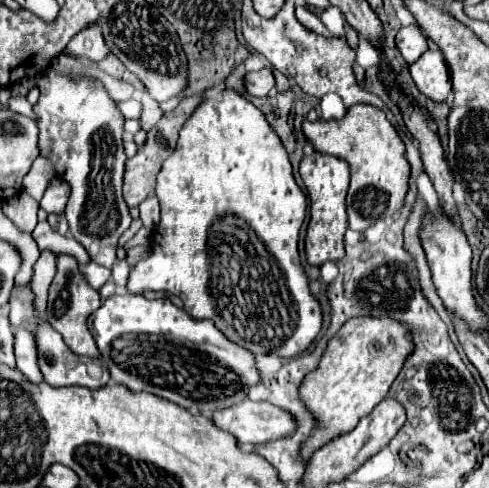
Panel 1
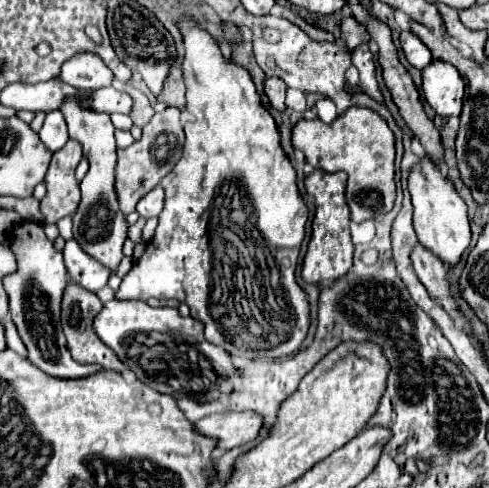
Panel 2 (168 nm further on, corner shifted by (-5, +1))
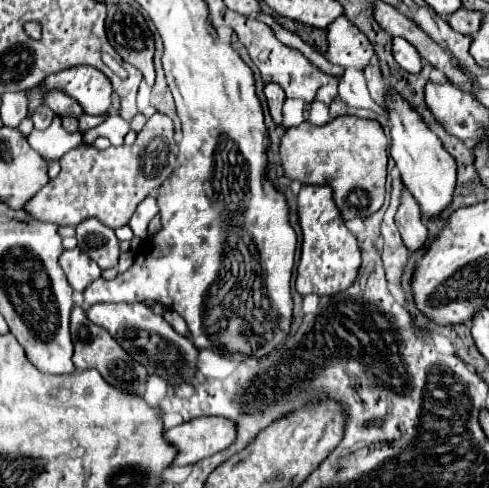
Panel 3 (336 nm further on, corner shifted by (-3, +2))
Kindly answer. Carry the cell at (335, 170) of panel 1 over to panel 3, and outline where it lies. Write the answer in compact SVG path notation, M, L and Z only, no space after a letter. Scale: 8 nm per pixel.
M303 185L297 197L299 201L299 223L303 229L301 261L297 267L295 287L301 295L335 295L351 285L361 265L361 251L355 235L345 227L345 219L333 201L333 189L327 185Z

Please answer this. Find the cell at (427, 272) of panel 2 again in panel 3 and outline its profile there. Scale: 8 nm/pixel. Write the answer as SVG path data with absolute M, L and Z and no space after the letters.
M403 189L403 199L401 199L401 207L395 215L395 223L399 227L399 233L401 233L401 239L403 239L405 247L411 253L425 247L427 227L421 221L419 205L415 205L415 199L407 193L407 189Z

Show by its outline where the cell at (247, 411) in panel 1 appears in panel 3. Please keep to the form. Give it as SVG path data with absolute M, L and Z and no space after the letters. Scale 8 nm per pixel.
M199 417L167 429L165 435L179 449L173 465L187 465L227 449L235 441L237 425L223 417Z

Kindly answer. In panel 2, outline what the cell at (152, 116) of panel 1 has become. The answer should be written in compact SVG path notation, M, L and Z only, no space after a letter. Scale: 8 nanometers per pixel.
M113 80L113 88L115 88L115 90L121 90L121 92L127 92L127 94L133 98L133 106L131 106L129 118L133 120L135 126L143 128L143 126L151 120L151 116L155 114L151 102L147 100L147 96L141 94L137 88L133 88L133 86L129 86L129 84L123 84L123 82L119 82L119 80Z

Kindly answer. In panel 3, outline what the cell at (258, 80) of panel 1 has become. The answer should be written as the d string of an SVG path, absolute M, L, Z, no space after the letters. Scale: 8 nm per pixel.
M275 83L265 85L265 97L267 97L267 105L269 105L269 113L271 113L273 121L281 123L281 105L285 101L285 93L283 93L281 85L275 85Z

